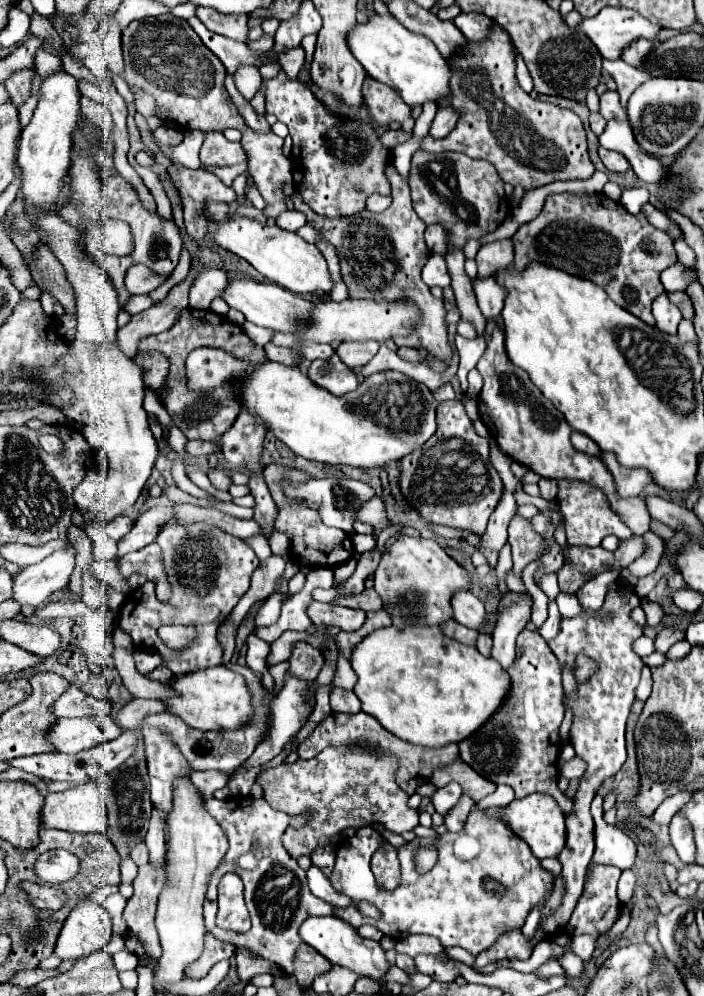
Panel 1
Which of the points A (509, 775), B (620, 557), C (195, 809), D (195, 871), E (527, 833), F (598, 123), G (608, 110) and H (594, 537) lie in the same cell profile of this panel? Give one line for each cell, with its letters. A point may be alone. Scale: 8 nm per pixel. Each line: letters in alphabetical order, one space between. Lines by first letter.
A
B
C D
E
F
G
H

